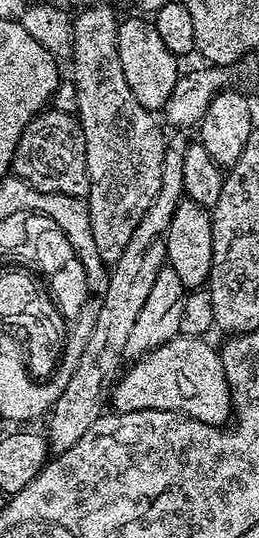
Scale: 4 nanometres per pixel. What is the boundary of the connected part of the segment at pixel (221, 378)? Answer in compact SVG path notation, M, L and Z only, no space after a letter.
M176 336L156 350L134 359L120 373L111 391L110 405L121 414L138 410L178 410L193 420L226 427L233 418L231 389L225 376L222 353L216 347L214 350L207 341L206 337Z

